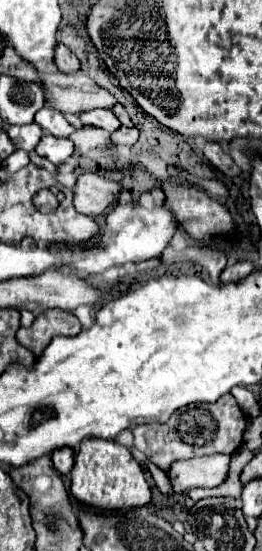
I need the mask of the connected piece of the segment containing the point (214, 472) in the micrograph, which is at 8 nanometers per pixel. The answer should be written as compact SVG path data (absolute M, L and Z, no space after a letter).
M213 454L205 458L177 460L167 470L167 478L173 492L187 492L199 486L219 486L229 470L229 458L225 454Z

